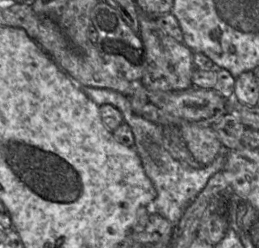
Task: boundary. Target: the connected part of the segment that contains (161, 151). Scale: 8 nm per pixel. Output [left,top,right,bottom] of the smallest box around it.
[80,86,227,226]

